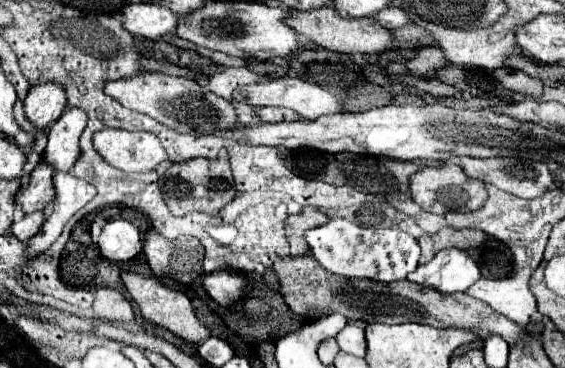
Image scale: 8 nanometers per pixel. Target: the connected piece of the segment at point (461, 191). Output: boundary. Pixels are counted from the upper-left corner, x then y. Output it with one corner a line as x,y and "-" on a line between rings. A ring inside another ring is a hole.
443,164
437,168
423,168
411,178
411,194
413,200
427,212
445,214
445,212
473,212
485,204
487,188
481,180
473,180
461,170
461,166

